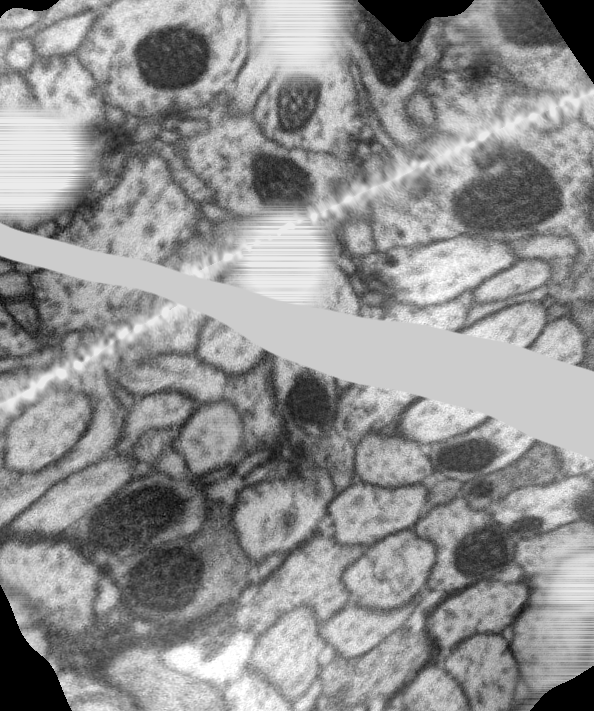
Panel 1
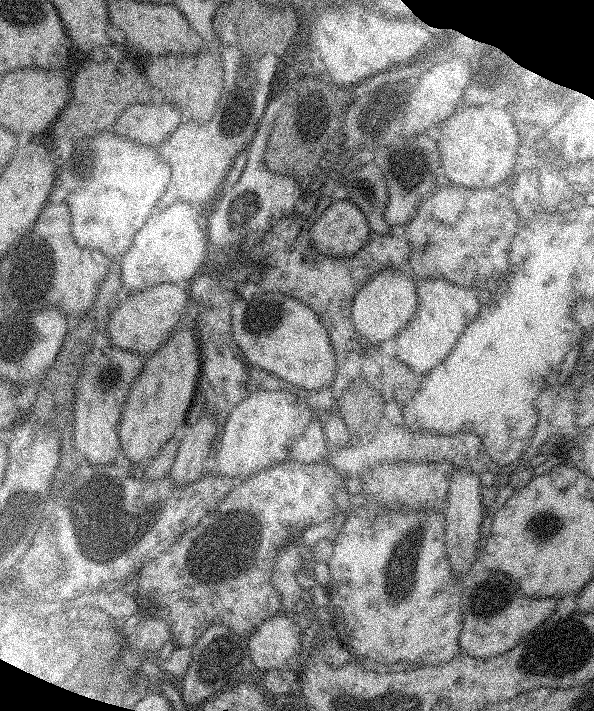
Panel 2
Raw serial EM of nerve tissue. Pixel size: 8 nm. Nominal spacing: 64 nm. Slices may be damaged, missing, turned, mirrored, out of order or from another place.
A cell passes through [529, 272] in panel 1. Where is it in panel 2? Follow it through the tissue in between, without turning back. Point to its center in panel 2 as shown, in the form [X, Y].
[185, 470]

